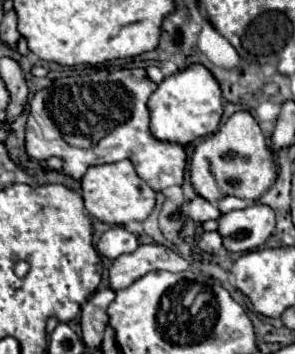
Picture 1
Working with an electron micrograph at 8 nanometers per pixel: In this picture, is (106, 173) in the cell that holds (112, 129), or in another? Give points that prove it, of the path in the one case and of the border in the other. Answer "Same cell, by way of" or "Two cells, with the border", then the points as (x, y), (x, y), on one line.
Two cells, with the border (78, 183), (83, 179), (85, 172), (91, 166), (127, 159), (131, 160), (137, 174), (156, 193)

